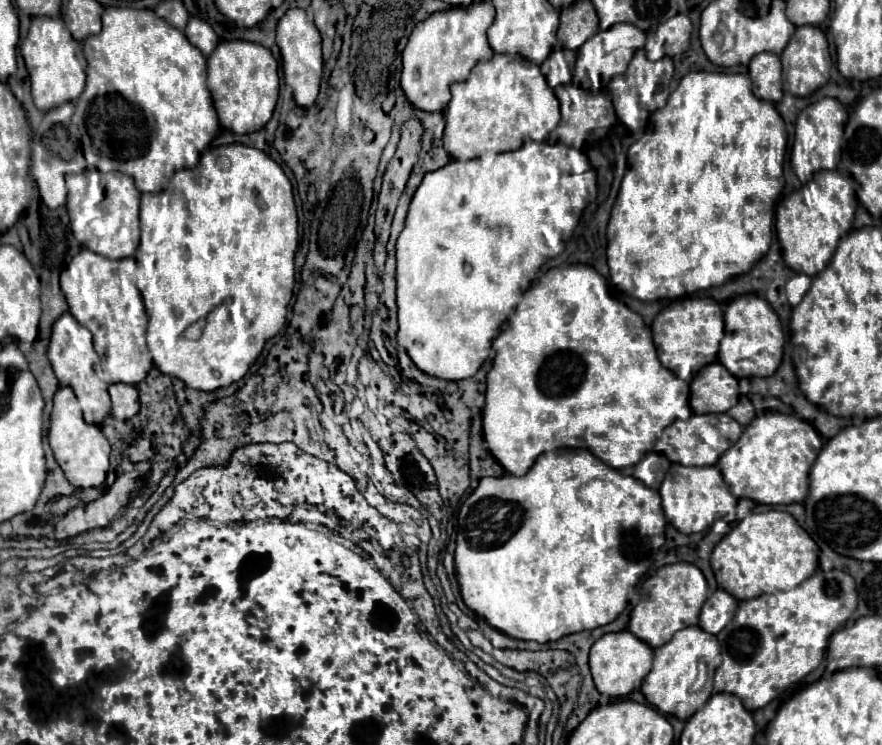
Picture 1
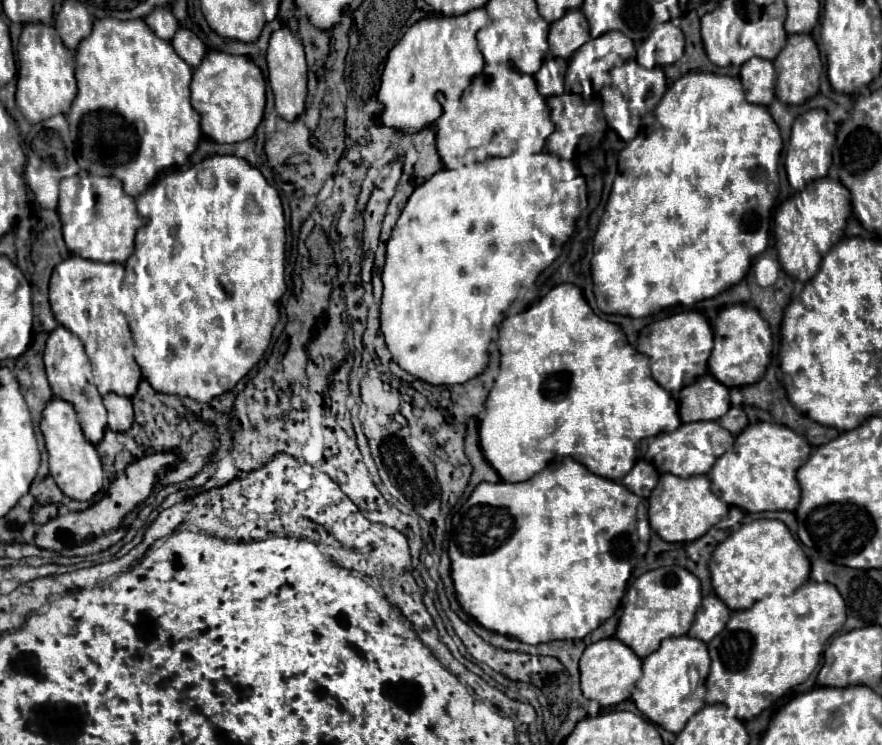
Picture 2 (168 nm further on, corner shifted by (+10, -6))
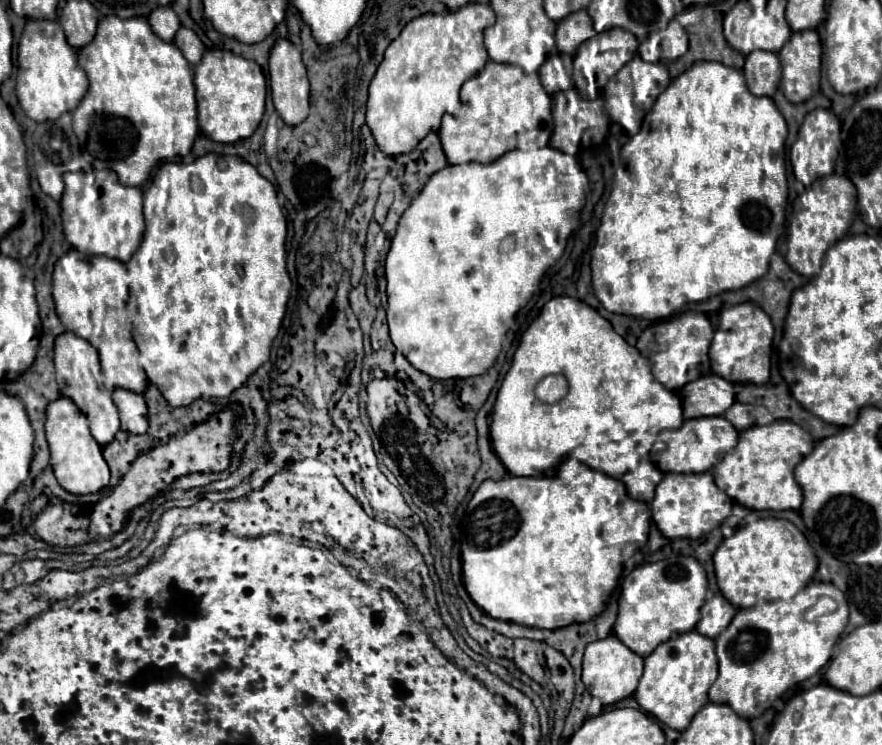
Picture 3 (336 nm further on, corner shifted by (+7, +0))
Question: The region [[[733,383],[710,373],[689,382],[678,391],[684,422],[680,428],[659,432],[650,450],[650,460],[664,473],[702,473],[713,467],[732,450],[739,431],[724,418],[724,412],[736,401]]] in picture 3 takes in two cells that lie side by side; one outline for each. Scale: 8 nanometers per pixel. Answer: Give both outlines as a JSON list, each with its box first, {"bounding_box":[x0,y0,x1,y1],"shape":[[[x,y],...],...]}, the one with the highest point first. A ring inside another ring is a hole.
[{"bounding_box":[678,373,736,419],"shape":[[[710,373],[689,382],[678,391],[684,419],[724,415],[736,401],[733,383]]]},{"bounding_box":[650,415,739,473],"shape":[[[724,415],[684,419],[680,428],[659,432],[650,450],[650,460],[664,473],[702,473],[713,467],[738,442],[739,431]]]}]

